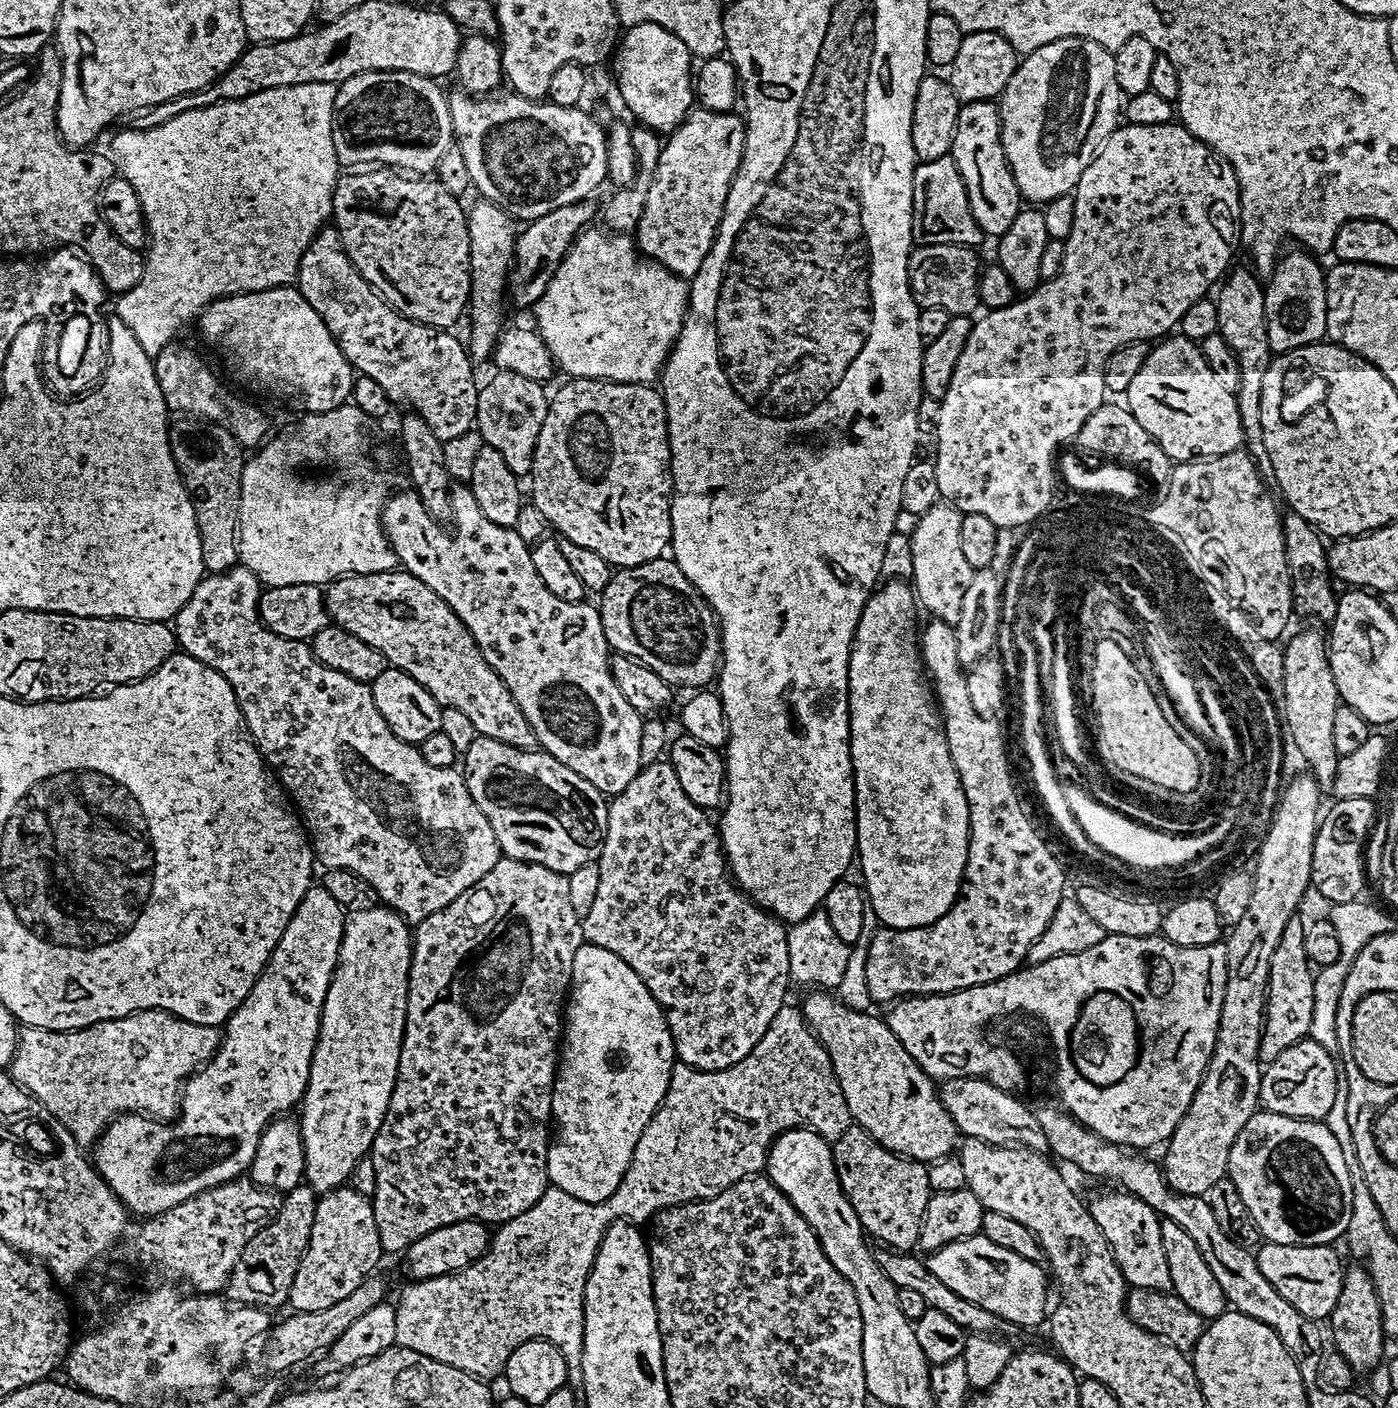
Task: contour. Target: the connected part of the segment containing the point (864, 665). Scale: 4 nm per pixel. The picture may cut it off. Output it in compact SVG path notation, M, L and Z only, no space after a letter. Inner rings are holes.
M903 579L881 583L862 610L862 618L852 640L848 667L848 721L852 727L852 776L856 780L856 851L858 864L860 860L860 872L864 875L862 887L866 899L873 903L879 923L885 928L921 928L942 918L942 914L950 911L952 903L956 901L962 881L965 879L964 863L968 861L968 799L962 790L960 775L952 761L948 735L944 732L944 721L934 699L934 689L926 675L924 657L918 643L916 608L918 612L918 601L911 583Z

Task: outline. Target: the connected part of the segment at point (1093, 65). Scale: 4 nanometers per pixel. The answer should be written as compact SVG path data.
M1067 36L1027 53L998 100L1002 150L1021 197L1036 206L1069 195L1082 170L1112 137L1122 120L1122 93L1114 78L1114 55L1093 40Z

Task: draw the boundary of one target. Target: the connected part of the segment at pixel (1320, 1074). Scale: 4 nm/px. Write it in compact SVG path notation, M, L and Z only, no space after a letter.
M1305 1038L1282 1050L1266 1064L1260 1078L1260 1104L1269 1112L1294 1116L1301 1120L1323 1121L1330 1106L1334 1106L1338 1068L1332 1061L1333 1053L1317 1040Z

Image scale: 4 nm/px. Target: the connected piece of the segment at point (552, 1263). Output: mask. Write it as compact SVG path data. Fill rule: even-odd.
M782 1007L778 1014L774 1014L774 1022L770 1022L758 1046L754 1046L742 1062L717 1072L703 1072L701 1068L679 1062L673 1064L668 1092L659 1110L650 1118L646 1130L642 1130L642 1138L638 1138L638 1146L634 1146L630 1166L609 1200L601 1204L582 1202L574 1198L574 1194L566 1194L566 1190L550 1186L542 1198L530 1206L530 1210L518 1214L513 1220L503 1221L497 1232L495 1229L487 1252L469 1268L451 1272L449 1276L408 1282L400 1300L395 1301L396 1344L418 1350L418 1354L426 1354L426 1358L446 1362L446 1366L466 1370L472 1376L489 1378L503 1373L510 1354L522 1342L548 1340L564 1355L568 1364L568 1380L583 1381L584 1287L602 1242L602 1234L613 1220L627 1218L633 1222L648 1222L663 1208L708 1200L734 1182L763 1173L772 1141L790 1128L807 1126L831 1142L853 1124L828 1052L799 1007Z

